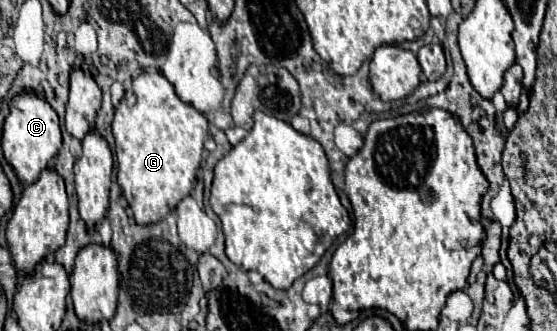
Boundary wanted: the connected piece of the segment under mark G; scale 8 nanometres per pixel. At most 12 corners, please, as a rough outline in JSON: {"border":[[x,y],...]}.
{"border":[[161,72],[113,118],[117,182],[137,224],[191,194],[209,122]]}

